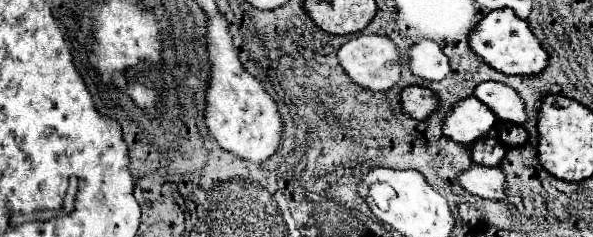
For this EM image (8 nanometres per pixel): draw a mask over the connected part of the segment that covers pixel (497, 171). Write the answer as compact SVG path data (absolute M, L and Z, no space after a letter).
M472 165L468 171L464 171L458 177L458 183L468 189L470 193L492 199L492 201L506 201L508 187L506 187L506 175L500 167L480 167Z

